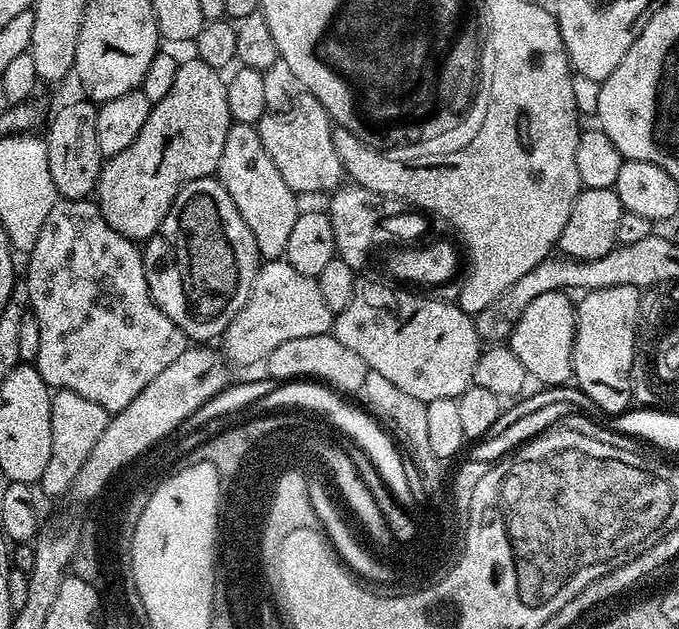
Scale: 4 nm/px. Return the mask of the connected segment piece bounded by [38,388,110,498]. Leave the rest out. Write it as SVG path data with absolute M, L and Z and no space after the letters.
M65 388L52 392L50 406L50 462L46 462L46 470L42 470L42 478L38 481L41 493L48 496L63 497L78 478L78 470L90 458L90 450L94 450L94 442L102 438L102 430L106 430L110 413L98 402L90 402L90 398L82 398L74 390Z

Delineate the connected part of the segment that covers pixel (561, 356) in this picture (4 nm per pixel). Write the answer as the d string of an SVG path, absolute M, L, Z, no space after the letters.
M567 291L538 294L512 326L506 344L518 354L529 377L540 386L567 385L573 379L572 347L576 337L576 304Z

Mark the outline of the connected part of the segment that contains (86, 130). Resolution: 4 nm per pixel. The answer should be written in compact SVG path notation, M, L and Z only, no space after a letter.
M79 98L73 104L64 104L52 116L52 125L46 133L51 177L57 194L66 200L91 197L100 181L102 157L98 150L98 134L94 134L95 103Z

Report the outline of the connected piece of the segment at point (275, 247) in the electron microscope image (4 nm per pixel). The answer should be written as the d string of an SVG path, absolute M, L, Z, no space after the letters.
M232 123L226 134L226 146L222 146L222 158L218 162L215 175L226 190L226 194L230 194L234 206L238 206L238 214L242 214L242 222L250 226L250 234L254 234L254 242L261 257L264 260L281 259L294 222L301 214L302 205L296 201L299 200L297 193L293 192L290 186L286 186L282 174L278 174L278 166L274 166L270 154L266 154L266 146L262 146L262 138L257 134L253 125Z

